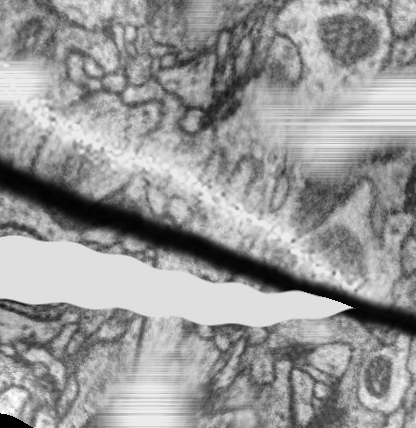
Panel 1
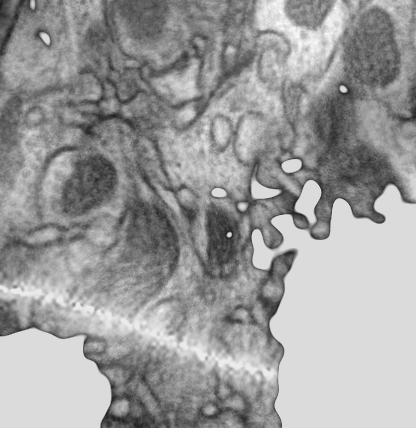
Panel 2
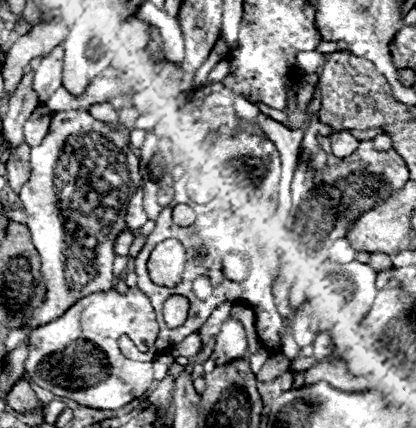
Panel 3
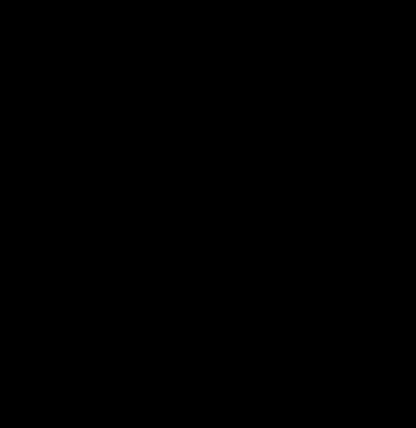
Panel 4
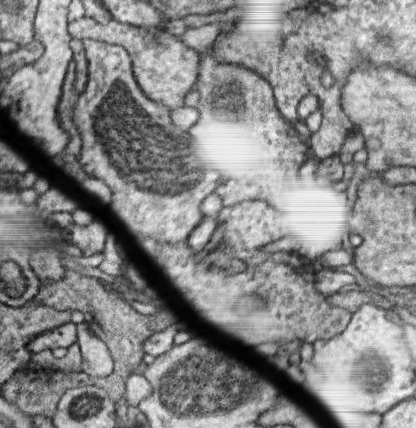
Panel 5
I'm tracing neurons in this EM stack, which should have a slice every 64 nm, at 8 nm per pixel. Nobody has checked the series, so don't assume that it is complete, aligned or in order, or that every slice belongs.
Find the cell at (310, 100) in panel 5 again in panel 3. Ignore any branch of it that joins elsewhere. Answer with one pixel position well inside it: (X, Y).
(321, 351)

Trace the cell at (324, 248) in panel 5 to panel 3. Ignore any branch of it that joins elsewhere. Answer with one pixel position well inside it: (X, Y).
(230, 344)

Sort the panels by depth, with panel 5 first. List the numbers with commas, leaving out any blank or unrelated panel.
5, 1, 2, 3

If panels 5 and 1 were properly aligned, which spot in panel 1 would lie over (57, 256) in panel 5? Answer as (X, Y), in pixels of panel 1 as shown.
(213, 390)

